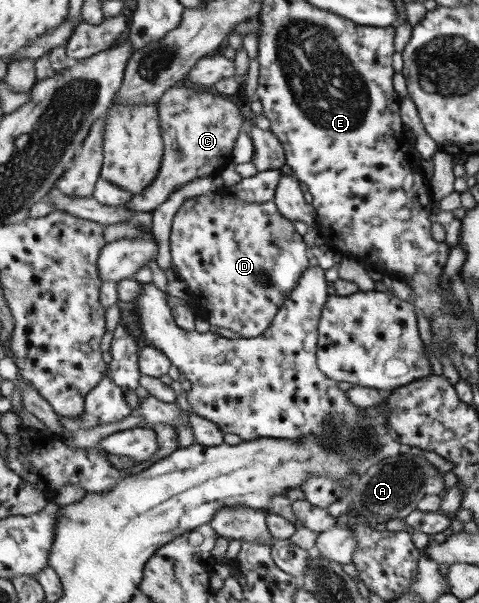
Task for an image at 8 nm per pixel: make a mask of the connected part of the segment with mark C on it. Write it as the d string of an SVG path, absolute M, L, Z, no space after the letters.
M178 85L167 91L157 103L160 114L161 129L164 132L164 163L158 178L143 192L133 196L127 207L139 212L153 212L165 203L177 185L196 181L197 178L208 178L215 175L220 178L227 165L233 162L232 154L240 138L244 118L236 103L213 90L205 91L192 85Z

